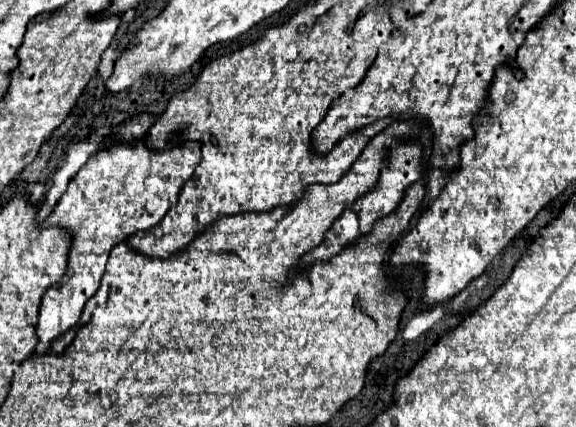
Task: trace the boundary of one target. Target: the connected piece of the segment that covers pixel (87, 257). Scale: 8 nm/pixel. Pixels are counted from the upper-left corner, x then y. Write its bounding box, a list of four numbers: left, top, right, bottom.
[35,141,201,353]

